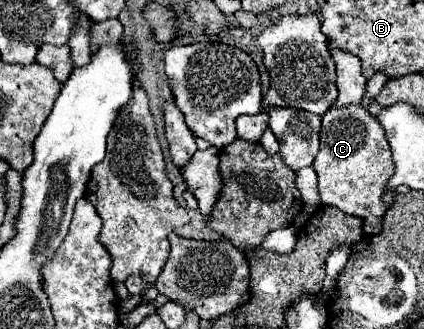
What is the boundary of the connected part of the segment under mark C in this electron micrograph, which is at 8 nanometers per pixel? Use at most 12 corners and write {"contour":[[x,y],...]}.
{"contour":[[364,106],[322,116],[322,204],[384,216],[394,162]]}

